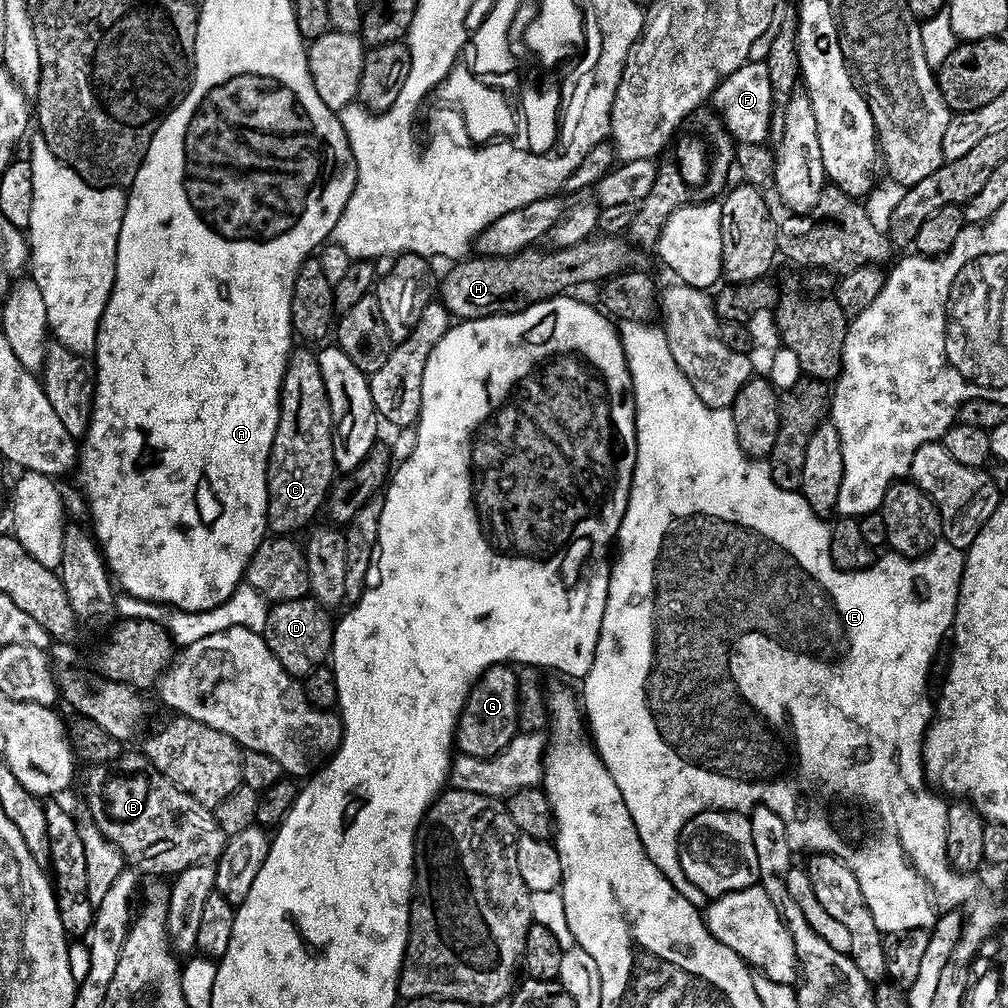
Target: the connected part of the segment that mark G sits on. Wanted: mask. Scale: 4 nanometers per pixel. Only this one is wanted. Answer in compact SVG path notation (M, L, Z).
M495 664L484 671L470 690L456 723L454 744L463 755L497 756L518 735L518 682L516 668Z

